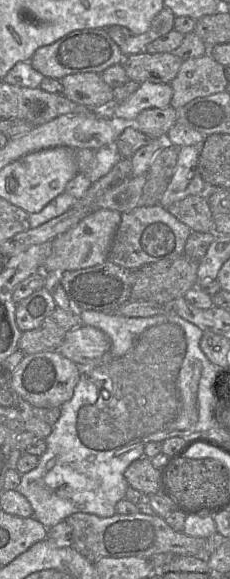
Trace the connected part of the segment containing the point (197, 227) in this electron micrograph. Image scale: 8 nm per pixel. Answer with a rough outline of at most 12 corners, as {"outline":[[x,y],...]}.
{"outline":[[206,193],[188,196],[167,211],[193,232],[213,232]]}

